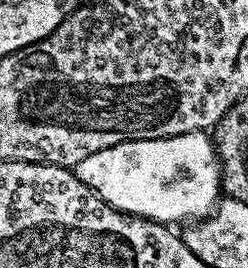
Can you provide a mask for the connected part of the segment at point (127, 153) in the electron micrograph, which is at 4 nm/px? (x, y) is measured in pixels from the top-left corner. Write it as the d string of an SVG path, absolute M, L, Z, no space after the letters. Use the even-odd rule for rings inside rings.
M205 131L168 135L165 139L129 139L126 143L99 149L99 153L91 153L91 157L83 157L75 170L77 176L115 210L166 225L200 221L212 215L223 191L217 149Z

